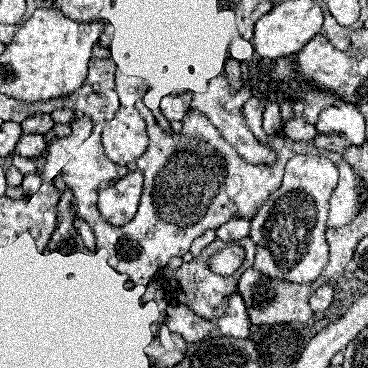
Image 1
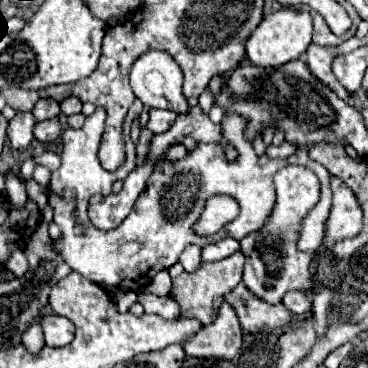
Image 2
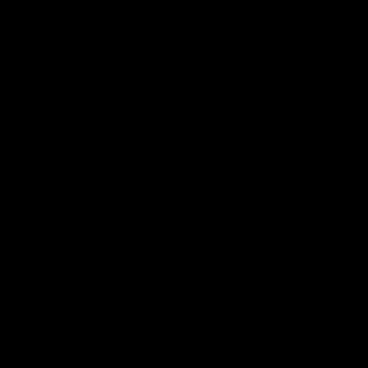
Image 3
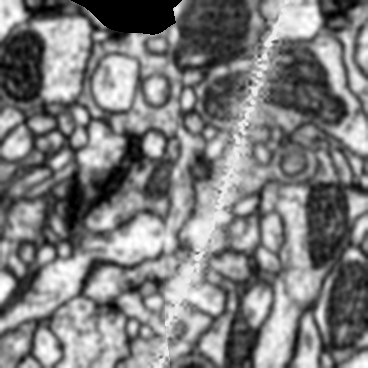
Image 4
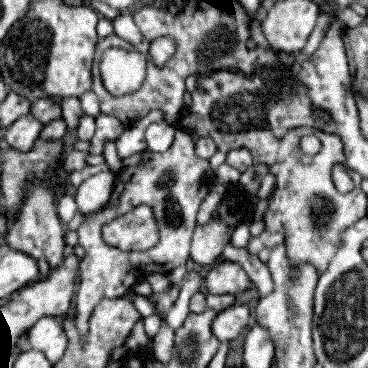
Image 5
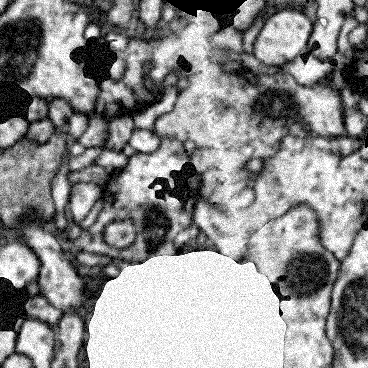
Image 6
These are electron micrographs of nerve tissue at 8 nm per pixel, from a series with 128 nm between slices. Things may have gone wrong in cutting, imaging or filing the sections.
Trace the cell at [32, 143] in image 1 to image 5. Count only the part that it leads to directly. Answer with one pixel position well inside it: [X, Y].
[54, 131]

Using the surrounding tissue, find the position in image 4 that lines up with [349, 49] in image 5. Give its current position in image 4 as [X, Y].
[354, 42]

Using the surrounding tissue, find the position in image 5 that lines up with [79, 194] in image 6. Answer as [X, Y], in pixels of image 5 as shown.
[91, 191]

